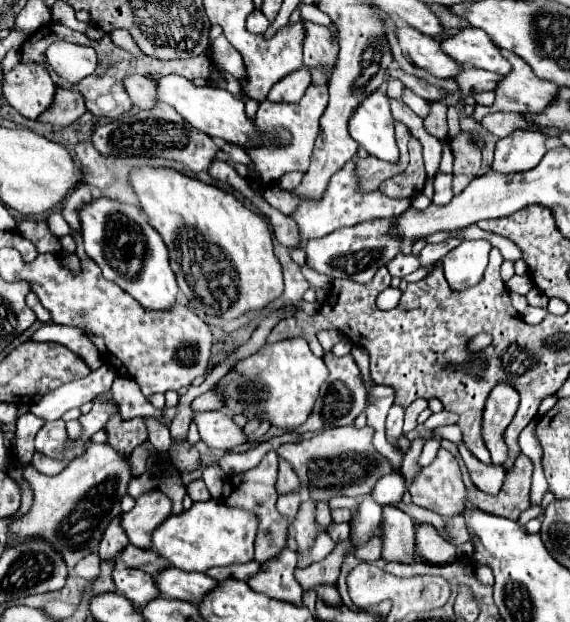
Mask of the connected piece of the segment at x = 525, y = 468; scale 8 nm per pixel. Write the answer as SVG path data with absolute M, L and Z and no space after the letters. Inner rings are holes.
M441 439L441 447L451 451L455 455L455 459L459 461L459 467L463 473L463 483L467 487L467 497L469 497L469 503L473 509L481 509L485 513L517 521L519 515L529 507L529 487L531 487L531 471L533 471L531 461L527 461L525 457L517 459L517 465L505 475L505 483L503 483L501 491L493 497L493 495L481 493L471 483L457 445L453 445L447 439Z

